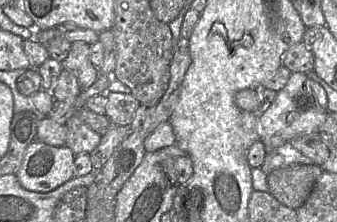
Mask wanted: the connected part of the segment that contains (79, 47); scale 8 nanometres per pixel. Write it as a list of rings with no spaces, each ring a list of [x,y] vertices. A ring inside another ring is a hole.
[[[82,41],[71,44],[70,52],[61,64],[76,77],[82,90],[89,88],[99,75],[99,69],[90,60],[90,46]]]

